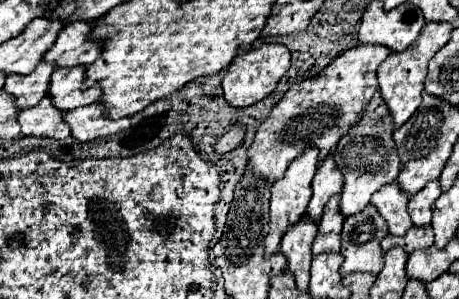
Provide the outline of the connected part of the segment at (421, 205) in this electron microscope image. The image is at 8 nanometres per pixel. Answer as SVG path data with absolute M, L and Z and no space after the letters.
M433 180L423 190L419 190L417 194L411 196L409 214L411 214L411 220L415 226L431 224L431 206L439 198L439 194L441 194L439 180Z

